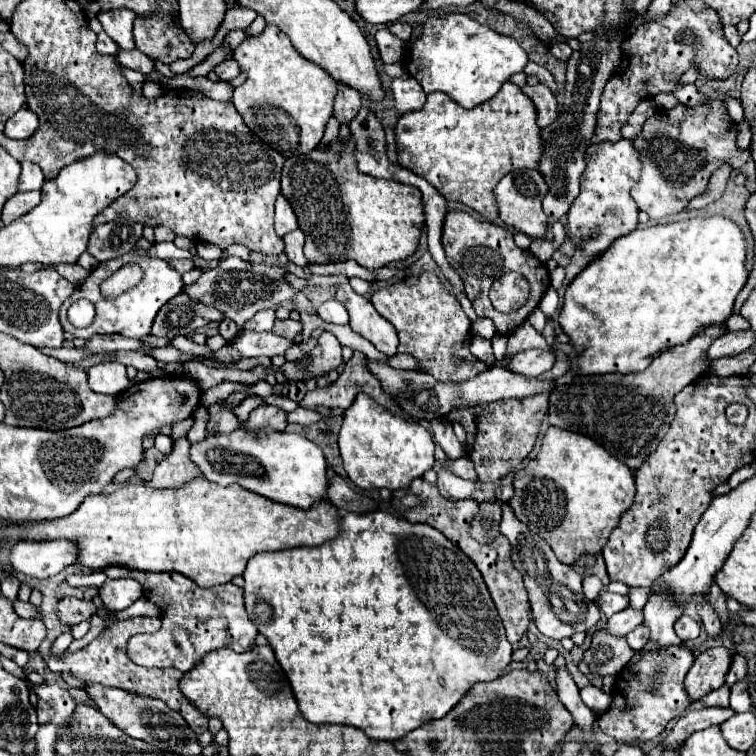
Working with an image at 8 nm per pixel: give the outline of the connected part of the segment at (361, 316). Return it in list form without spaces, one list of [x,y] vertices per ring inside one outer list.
[[[340,284],[336,292],[336,300],[342,302],[350,314],[350,328],[372,342],[376,350],[386,356],[394,356],[398,350],[398,336],[396,328],[382,318],[370,300],[356,294],[350,284]]]

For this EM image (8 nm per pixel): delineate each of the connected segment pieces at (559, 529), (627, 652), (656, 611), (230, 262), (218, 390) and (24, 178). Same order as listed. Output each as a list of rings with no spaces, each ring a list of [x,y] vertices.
[[[550,426],[540,454],[514,476],[510,506],[516,518],[544,538],[562,564],[574,564],[584,554],[598,554],[612,530],[634,502],[634,474],[612,458],[592,438]]]
[[[602,628],[592,636],[592,646],[582,660],[590,666],[592,674],[608,676],[616,674],[616,670],[622,670],[632,656],[634,652],[628,646],[626,638],[616,638],[614,634],[608,634],[608,630]]]
[[[650,594],[644,606],[644,624],[650,628],[650,640],[658,642],[660,648],[680,644],[682,640],[672,628],[680,616],[680,610],[676,610],[676,606],[672,606],[664,594]]]
[[[228,256],[220,260],[220,264],[200,276],[198,282],[184,286],[184,292],[194,300],[208,306],[214,306],[220,310],[226,318],[234,320],[238,326],[242,326],[246,320],[250,320],[258,310],[264,308],[276,308],[282,302],[290,302],[294,296],[294,288],[286,284],[284,280],[286,270],[278,266],[266,266],[266,264],[250,264],[236,256]]]
[[[225,381],[205,391],[201,396],[201,403],[209,408],[212,404],[225,400],[235,390],[236,383]]]
[[[22,162],[22,174],[20,174],[18,190],[40,190],[42,184],[44,184],[42,170],[32,162]]]

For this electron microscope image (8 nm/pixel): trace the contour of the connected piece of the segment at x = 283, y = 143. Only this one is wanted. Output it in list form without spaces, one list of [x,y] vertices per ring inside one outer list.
[[[270,24],[260,36],[246,38],[232,52],[232,58],[240,68],[248,68],[246,82],[238,86],[232,96],[232,104],[244,118],[246,126],[284,158],[312,152],[320,144],[328,118],[332,116],[336,82],[330,74],[300,56],[288,36]]]

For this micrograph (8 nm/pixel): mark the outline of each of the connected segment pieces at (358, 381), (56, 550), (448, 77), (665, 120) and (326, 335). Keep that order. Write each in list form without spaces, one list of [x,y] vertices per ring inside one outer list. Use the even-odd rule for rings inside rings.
[[[354,352],[354,356],[344,366],[344,372],[340,374],[338,382],[324,388],[324,390],[316,388],[312,392],[306,392],[300,406],[308,408],[308,410],[316,410],[320,406],[346,410],[354,402],[354,396],[358,392],[366,392],[376,402],[380,402],[384,408],[388,408],[388,410],[392,410],[396,414],[402,414],[398,404],[382,390],[380,382],[376,382],[376,378],[372,378],[372,374],[366,370],[364,360],[366,360],[366,356],[362,352]]]
[[[22,540],[12,548],[12,568],[32,578],[50,578],[78,560],[78,546],[70,540]]]
[[[448,14],[442,18],[428,18],[422,24],[422,36],[412,42],[412,48],[410,48],[408,56],[404,58],[404,68],[408,70],[410,76],[414,76],[422,84],[426,94],[444,92],[452,100],[456,100],[460,106],[474,108],[474,106],[490,100],[492,96],[496,96],[498,90],[502,88],[502,84],[508,82],[512,74],[524,70],[526,62],[528,62],[528,56],[514,38],[494,32],[492,28],[468,18],[466,14]]]
[[[708,100],[704,106],[696,108],[678,104],[674,110],[658,110],[634,140],[634,148],[642,154],[644,162],[642,178],[632,188],[632,198],[638,210],[656,220],[682,212],[686,202],[706,190],[708,178],[724,162],[734,168],[744,166],[750,152],[738,150],[736,134],[734,124],[718,100]]]
[[[322,332],[322,336],[318,338],[318,348],[314,348],[312,352],[308,352],[304,364],[304,370],[298,370],[298,362],[284,362],[284,366],[280,368],[286,376],[286,380],[292,382],[306,382],[310,378],[320,378],[326,376],[330,370],[336,370],[342,362],[342,346],[336,340],[334,334],[330,332]]]

